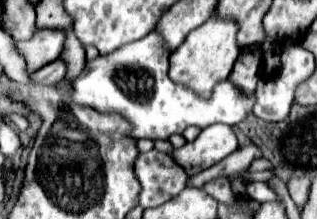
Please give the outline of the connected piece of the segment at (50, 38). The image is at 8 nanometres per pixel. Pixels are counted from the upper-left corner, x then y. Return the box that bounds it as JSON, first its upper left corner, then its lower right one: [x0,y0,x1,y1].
[18,30,66,72]

